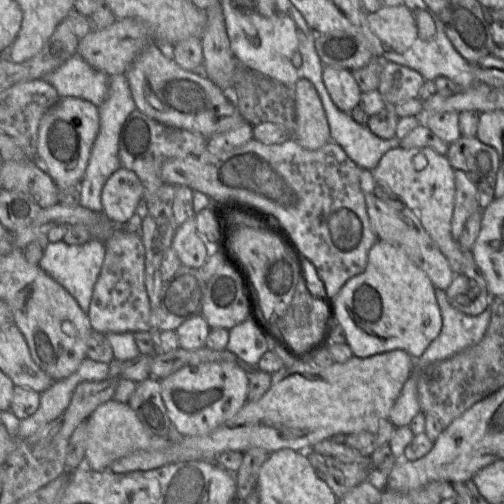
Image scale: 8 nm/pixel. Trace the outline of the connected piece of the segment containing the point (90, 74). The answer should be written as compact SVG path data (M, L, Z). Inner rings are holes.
M78 54L42 79L56 89L60 98L81 98L97 107L106 99L109 88L109 76L90 66Z

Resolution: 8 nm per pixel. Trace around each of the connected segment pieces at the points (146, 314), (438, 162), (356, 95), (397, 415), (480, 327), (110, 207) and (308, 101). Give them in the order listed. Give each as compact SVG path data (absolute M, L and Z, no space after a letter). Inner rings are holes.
M119 227L105 242L105 249L103 265L88 311L93 330L104 334L150 331L152 314L145 287L145 249L140 235Z
M430 147L387 151L372 170L375 180L397 195L420 219L422 226L447 258L455 274L462 274L463 251L451 232L455 201L454 169L447 156L440 155Z
M325 66L323 81L332 101L339 110L351 113L359 105L362 91L352 71L346 68Z
M412 373L392 407L389 419L396 428L401 428L409 425L412 419L420 412L417 376L416 373Z
M435 288L435 296L442 315L442 329L421 357L415 360L416 368L448 359L478 344L491 321L490 308L477 316L469 316L452 306L445 290Z
M125 168L116 170L101 191L104 214L116 224L124 224L133 214L143 197L144 188L137 175Z
M305 78L295 84L296 128L294 136L297 143L307 150L318 150L331 140L330 128L325 110L315 86Z

